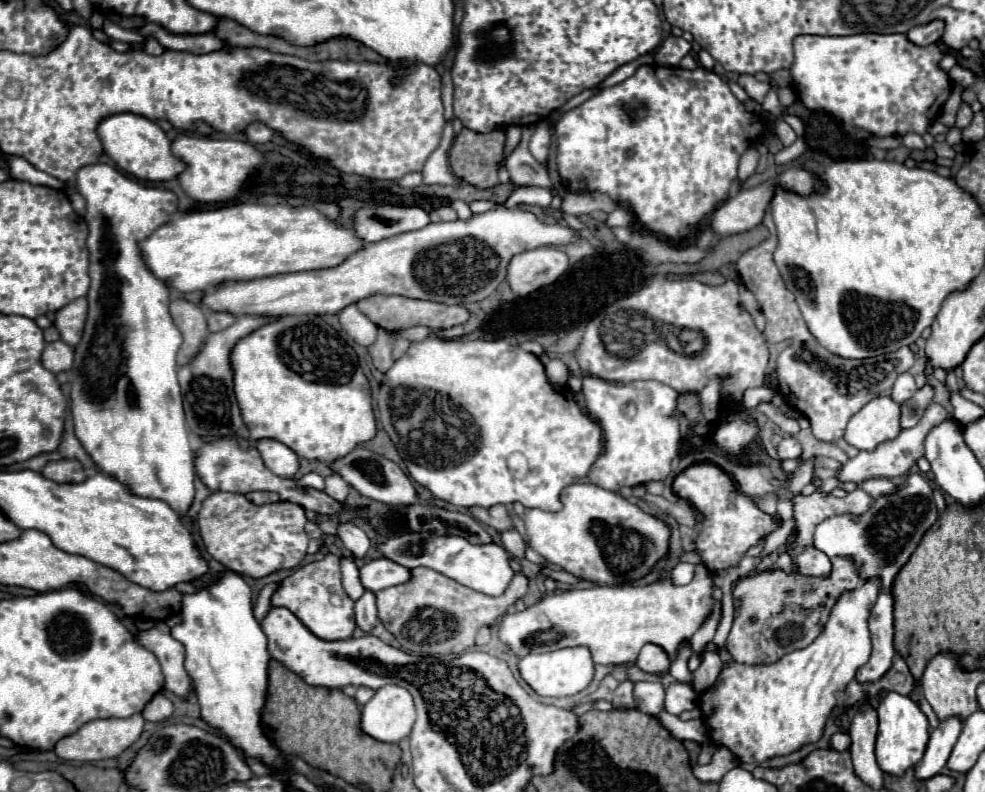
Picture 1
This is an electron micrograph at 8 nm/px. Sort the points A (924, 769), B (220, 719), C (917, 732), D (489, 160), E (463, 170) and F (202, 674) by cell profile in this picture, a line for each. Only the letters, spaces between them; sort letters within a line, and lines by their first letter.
A
B F
C
D E

